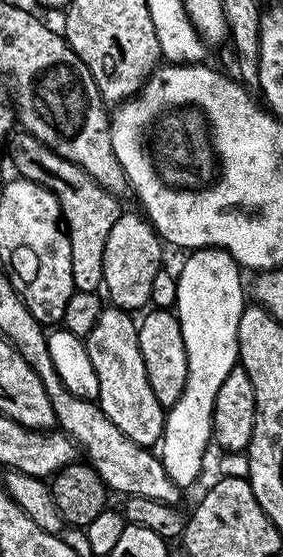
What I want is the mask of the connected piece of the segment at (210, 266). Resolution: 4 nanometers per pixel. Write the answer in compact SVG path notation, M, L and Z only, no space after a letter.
M198 247L190 250L181 267L176 272L177 302L175 314L181 332L183 345L187 349L187 385L183 385L183 393L179 393L179 401L165 413L165 432L161 435L159 454L161 464L167 469L171 481L182 489L188 489L201 475L205 467L205 450L211 447L213 438L213 410L215 409L215 393L219 393L219 385L227 378L227 373L238 366L239 360L239 317L243 317L247 306L247 287L241 284L242 268L233 260L229 251L220 247Z

